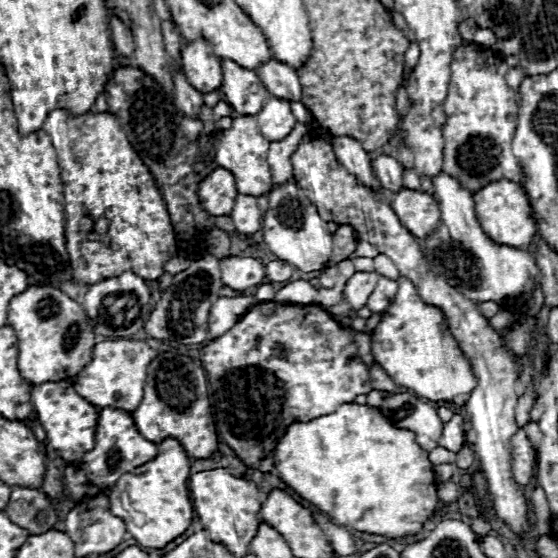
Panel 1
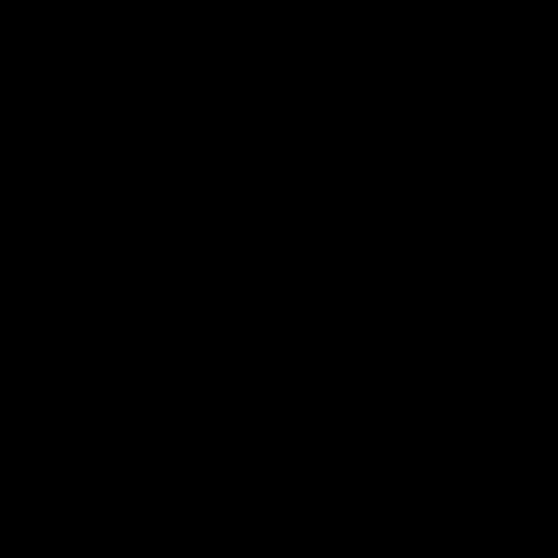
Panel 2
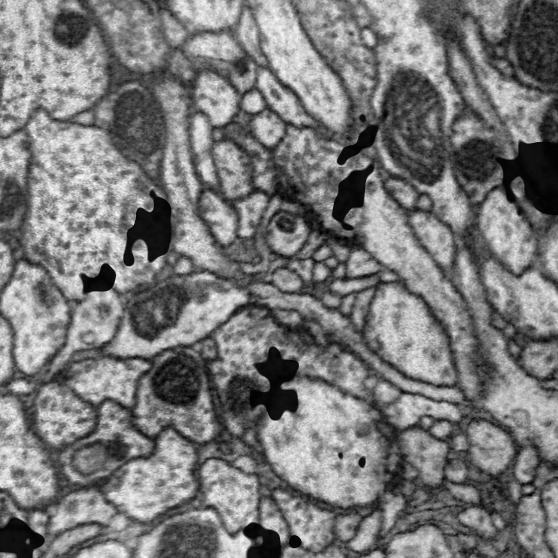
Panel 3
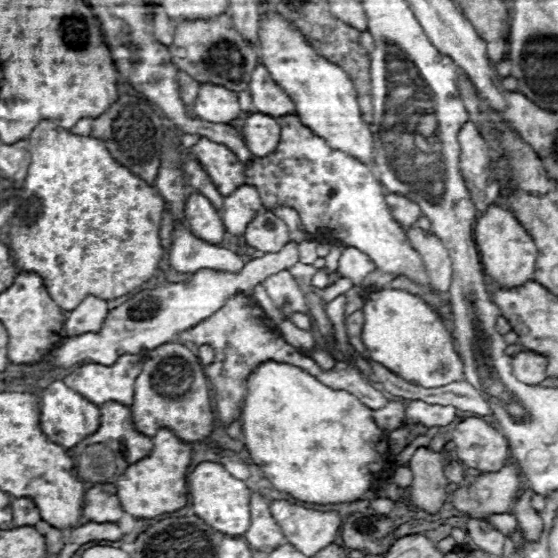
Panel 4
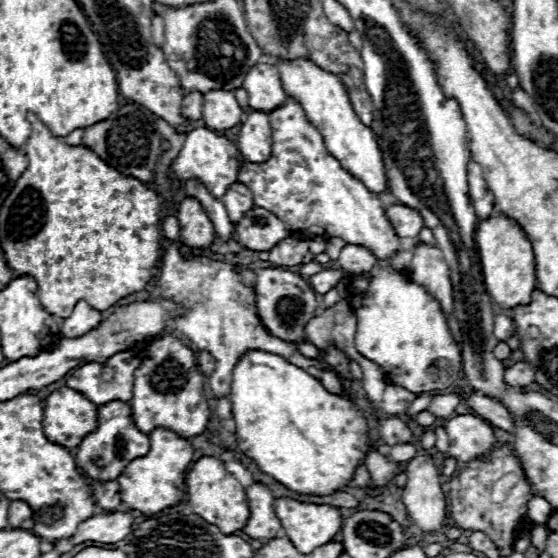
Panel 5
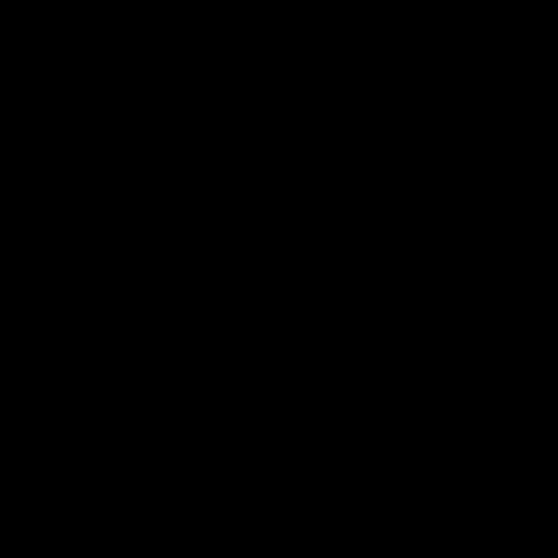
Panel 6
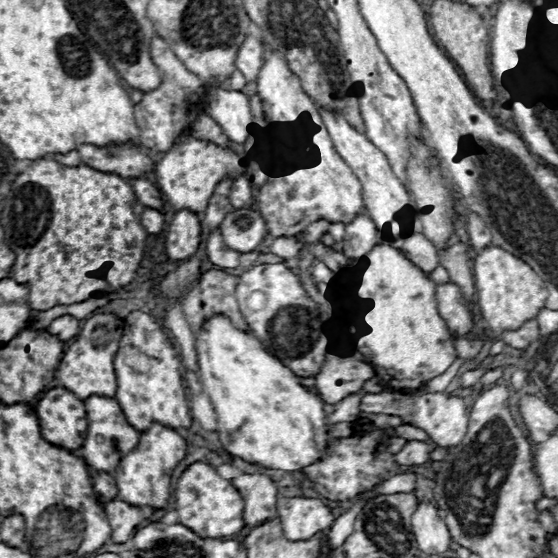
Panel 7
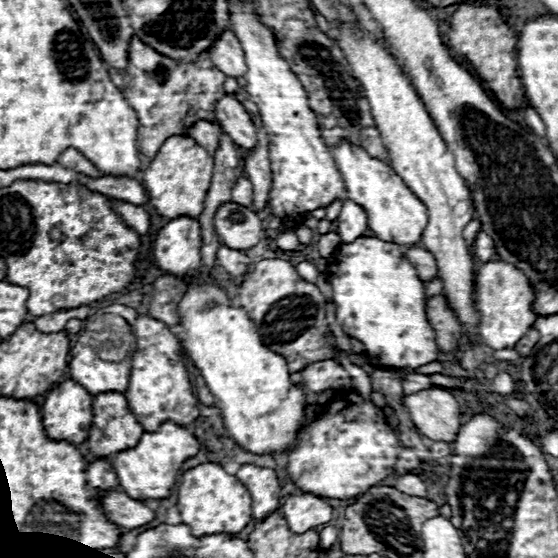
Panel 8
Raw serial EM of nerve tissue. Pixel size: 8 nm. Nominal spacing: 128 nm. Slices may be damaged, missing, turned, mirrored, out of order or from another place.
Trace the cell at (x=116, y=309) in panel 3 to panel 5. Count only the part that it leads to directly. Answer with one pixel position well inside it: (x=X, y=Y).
(x=84, y=319)

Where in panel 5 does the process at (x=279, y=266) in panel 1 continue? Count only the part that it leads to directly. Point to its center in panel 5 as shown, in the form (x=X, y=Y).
(x=285, y=301)

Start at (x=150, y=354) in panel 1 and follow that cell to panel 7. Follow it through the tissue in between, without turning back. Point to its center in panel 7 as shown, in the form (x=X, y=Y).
(x=84, y=370)

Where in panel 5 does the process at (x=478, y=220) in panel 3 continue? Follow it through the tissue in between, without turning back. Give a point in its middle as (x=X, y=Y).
(x=509, y=267)

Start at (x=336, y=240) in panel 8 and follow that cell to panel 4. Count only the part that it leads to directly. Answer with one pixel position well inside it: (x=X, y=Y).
(x=173, y=308)

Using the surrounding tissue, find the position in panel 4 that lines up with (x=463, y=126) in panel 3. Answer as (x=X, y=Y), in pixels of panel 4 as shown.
(x=462, y=131)

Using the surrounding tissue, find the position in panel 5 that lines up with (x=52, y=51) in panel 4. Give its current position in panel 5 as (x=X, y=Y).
(x=52, y=51)

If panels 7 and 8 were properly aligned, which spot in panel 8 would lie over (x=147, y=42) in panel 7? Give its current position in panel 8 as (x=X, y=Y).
(x=137, y=40)

